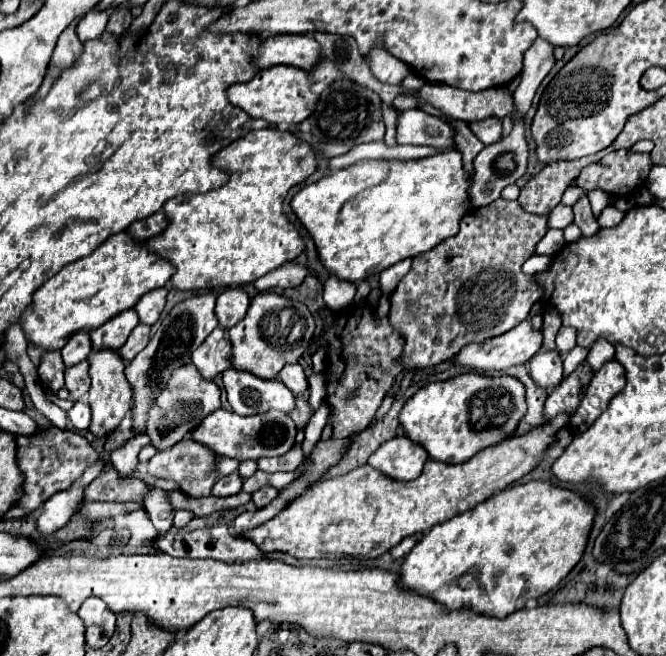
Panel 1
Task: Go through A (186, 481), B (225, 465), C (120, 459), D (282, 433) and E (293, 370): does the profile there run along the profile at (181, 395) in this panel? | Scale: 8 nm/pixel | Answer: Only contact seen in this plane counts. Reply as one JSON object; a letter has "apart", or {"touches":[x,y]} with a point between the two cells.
{"A":{"touches":[173,444]},"B":"apart","C":{"touches":[148,437]},"D":{"touches":[202,421]},"E":"apart"}

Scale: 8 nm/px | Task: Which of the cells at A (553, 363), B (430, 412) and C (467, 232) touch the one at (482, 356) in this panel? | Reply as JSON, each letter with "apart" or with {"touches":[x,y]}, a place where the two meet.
{"A":{"touches":[534,355]},"B":{"touches":[481,372]},"C":{"touches":[491,338]}}

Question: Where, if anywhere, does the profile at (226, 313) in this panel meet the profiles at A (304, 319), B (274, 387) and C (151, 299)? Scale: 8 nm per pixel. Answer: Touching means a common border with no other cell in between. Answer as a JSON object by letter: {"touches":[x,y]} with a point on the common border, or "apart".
{"A":{"touches":[242,317]},"B":"apart","C":"apart"}

